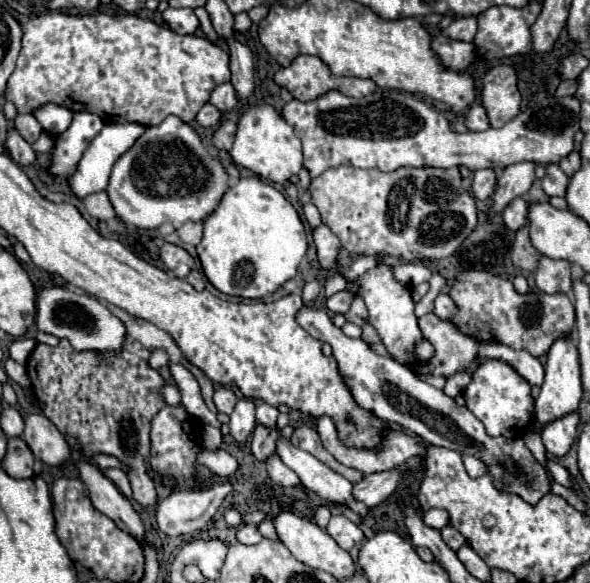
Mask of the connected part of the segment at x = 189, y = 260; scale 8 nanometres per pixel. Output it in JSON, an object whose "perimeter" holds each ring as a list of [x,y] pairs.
{"perimeter":[[[165,243],[161,247],[161,259],[167,265],[167,269],[171,269],[175,273],[175,277],[179,277],[179,279],[187,277],[193,263],[195,263],[193,257],[183,247],[171,245],[171,243]]]}

